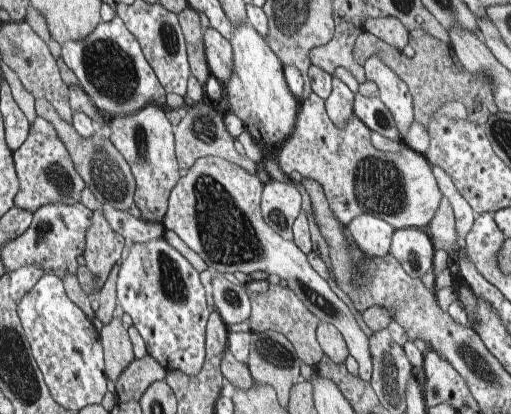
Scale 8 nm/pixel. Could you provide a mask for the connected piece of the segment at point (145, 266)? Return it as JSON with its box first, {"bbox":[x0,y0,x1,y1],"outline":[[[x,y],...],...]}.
{"bbox":[117,237,211,375],"outline":[[[163,237],[133,244],[119,264],[117,304],[133,319],[133,327],[140,333],[145,347],[149,348],[150,356],[157,359],[168,372],[181,370],[187,375],[198,374],[206,363],[205,324],[211,312],[205,300],[205,290],[199,282],[200,272]]]}

